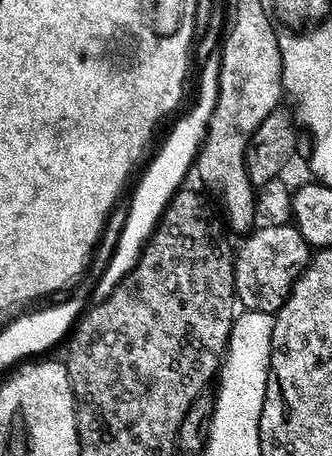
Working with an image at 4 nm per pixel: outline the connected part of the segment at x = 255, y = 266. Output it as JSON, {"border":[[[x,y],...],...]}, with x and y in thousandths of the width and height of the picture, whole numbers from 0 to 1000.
{"border":[[[792,489],[732,524],[705,572],[705,645],[714,664],[744,684],[810,684],[846,675],[873,651],[910,594],[940,568],[940,539],[883,489],[825,493]]]}

